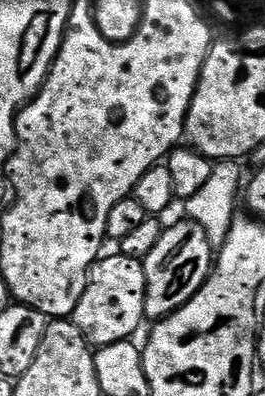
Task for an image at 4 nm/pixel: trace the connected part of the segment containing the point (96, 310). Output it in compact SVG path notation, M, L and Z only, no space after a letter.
M120 251L114 257L102 256L89 270L87 287L83 291L83 299L79 299L79 307L75 307L72 320L83 331L90 346L100 347L128 341L133 332L146 320L145 292L147 279L145 266L139 259L131 259Z

